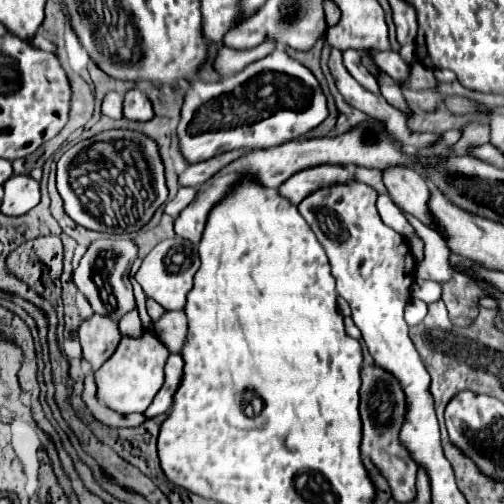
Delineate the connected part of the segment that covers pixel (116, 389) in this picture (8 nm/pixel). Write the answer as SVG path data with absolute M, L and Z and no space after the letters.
M143 333L141 339L123 337L111 359L107 359L107 363L103 363L103 367L95 373L97 399L121 415L143 413L163 385L163 365L167 357L167 347L149 333Z

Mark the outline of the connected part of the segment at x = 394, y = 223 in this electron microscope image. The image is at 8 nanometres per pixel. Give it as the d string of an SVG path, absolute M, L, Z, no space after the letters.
M385 193L385 195L379 195L375 205L377 205L377 211L379 211L381 221L383 221L387 227L395 229L395 231L397 231L399 235L403 235L403 237L411 237L411 235L415 235L413 227L407 223L407 219L401 215L399 207L391 201L391 197L389 197L387 193Z

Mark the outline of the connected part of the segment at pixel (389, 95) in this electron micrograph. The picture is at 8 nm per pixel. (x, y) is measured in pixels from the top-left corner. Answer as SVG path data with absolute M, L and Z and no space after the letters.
M379 69L377 73L381 73L381 77L377 77L377 83L379 83L379 89L381 89L381 95L393 105L393 107L397 107L397 109L401 109L403 113L409 113L407 111L407 103L405 103L405 99L403 99L403 95L401 95L401 89L399 89L399 85L383 71L383 69Z

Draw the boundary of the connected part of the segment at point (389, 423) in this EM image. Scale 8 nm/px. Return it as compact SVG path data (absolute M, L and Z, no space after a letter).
M363 367L361 371L361 425L363 425L363 439L361 439L361 453L367 455L373 465L383 473L391 487L391 495L397 503L407 503L415 499L415 475L417 465L403 453L399 445L399 425L403 421L403 391L399 389L399 383L395 377L391 377L387 371L379 367Z

